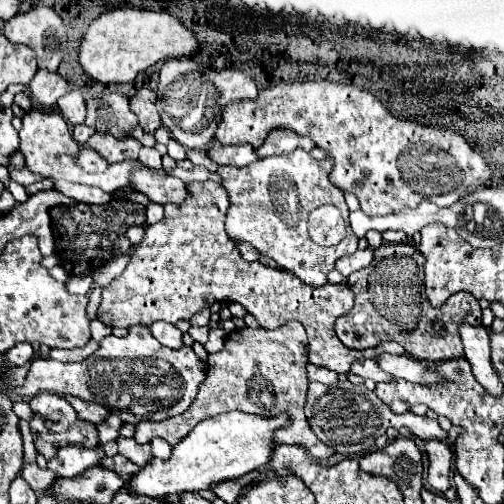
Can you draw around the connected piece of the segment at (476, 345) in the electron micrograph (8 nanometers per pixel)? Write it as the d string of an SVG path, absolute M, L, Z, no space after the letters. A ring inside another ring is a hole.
M459 325L459 333L465 347L465 357L473 365L475 379L489 391L499 395L503 391L503 383L495 377L495 369L491 369L491 351L489 351L489 331L483 325Z

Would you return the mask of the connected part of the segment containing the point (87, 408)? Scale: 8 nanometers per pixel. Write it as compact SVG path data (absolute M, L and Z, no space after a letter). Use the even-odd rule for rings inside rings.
M65 397L71 405L73 405L73 409L77 411L77 415L79 417L83 417L83 419L87 419L87 421L91 421L91 423L95 423L95 425L99 425L99 423L103 423L107 417L109 417L109 409L105 409L103 405L99 405L99 403L87 403L87 401L79 401L77 397Z

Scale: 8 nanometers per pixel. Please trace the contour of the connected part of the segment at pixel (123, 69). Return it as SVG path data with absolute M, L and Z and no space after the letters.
M113 9L91 21L79 45L79 63L83 71L99 83L131 83L137 73L157 61L187 57L195 53L197 39L175 17L163 11Z

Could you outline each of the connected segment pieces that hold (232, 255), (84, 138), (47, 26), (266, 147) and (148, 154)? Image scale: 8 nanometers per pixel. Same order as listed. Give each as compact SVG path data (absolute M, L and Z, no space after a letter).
M215 181L187 187L191 189L191 197L187 197L183 205L165 205L165 217L155 225L147 225L145 239L133 253L125 273L103 289L103 301L97 313L101 323L123 329L137 323L151 325L155 321L175 325L179 319L191 319L197 311L217 301L235 301L241 303L263 329L275 329L291 319L301 321L309 337L309 361L335 373L349 373L353 361L363 357L373 359L385 351L405 355L399 343L381 343L367 351L345 347L335 335L335 319L353 309L355 295L349 285L325 283L311 287L287 271L247 263L225 233L225 217L231 205L227 191Z
M73 125L73 137L75 137L81 145L85 145L93 133L95 133L93 127L87 127L87 125Z
M35 7L27 13L5 21L3 33L9 41L31 47L37 53L41 69L57 71L65 53L65 25L61 17L49 7Z
M271 129L265 137L265 143L255 151L259 157L269 157L269 155L287 155L293 153L295 149L305 149L311 151L315 143L309 137L301 137L291 129Z
M141 147L139 161L141 161L145 167L159 169L159 167L161 167L161 153L159 153L157 149L153 149L153 147Z

